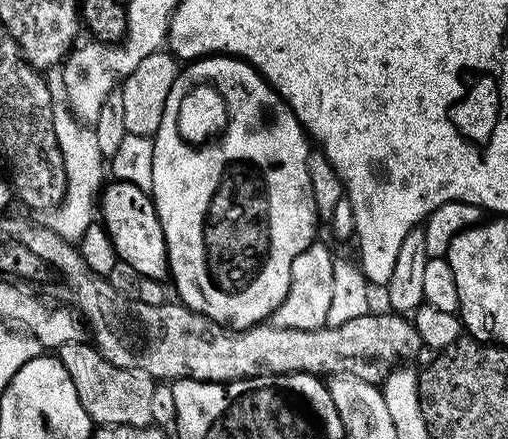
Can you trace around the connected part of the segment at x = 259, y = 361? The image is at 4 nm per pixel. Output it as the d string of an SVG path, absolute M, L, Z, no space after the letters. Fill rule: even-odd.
M133 296L133 306L125 310L129 314L129 322L133 322L133 330L125 334L125 326L121 322L113 322L113 314L105 314L101 318L101 306L93 306L97 314L97 322L91 327L91 333L97 342L105 342L105 350L109 350L106 360L119 368L138 370L154 380L176 380L190 378L200 382L238 382L240 378L258 378L272 374L316 374L332 376L334 374L350 374L359 380L367 380L374 384L384 383L386 376L393 371L398 360L413 360L423 350L421 336L408 317L397 312L376 314L370 312L349 320L339 327L328 327L320 330L279 329L272 324L253 326L249 330L226 330L210 318L204 318L193 310L180 304L152 306Z

